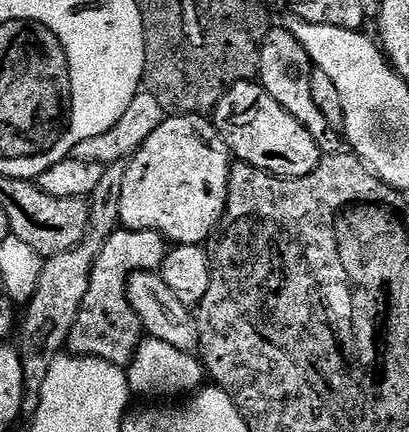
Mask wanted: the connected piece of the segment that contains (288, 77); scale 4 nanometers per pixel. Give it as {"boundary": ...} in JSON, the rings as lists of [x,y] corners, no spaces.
{"boundary":[[[274,26],[267,31],[266,40],[262,43],[262,61],[258,67],[258,76],[262,89],[270,95],[316,142],[319,153],[323,155],[334,155],[340,150],[344,136],[337,128],[331,128],[328,118],[320,114],[320,106],[316,106],[316,101],[312,99],[312,74],[314,73],[314,63],[308,58],[308,50],[300,46],[300,42],[284,26]]]}

